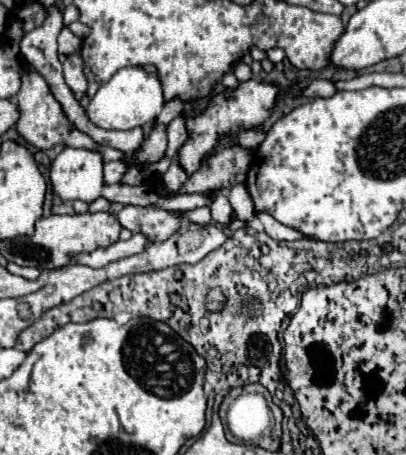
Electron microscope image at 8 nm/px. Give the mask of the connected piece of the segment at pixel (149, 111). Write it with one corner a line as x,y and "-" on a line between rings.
122,68
104,86
100,86
100,90
92,96
86,112
90,122
104,130
130,130
154,120
162,112
162,106
162,86
156,74
144,72
142,68

